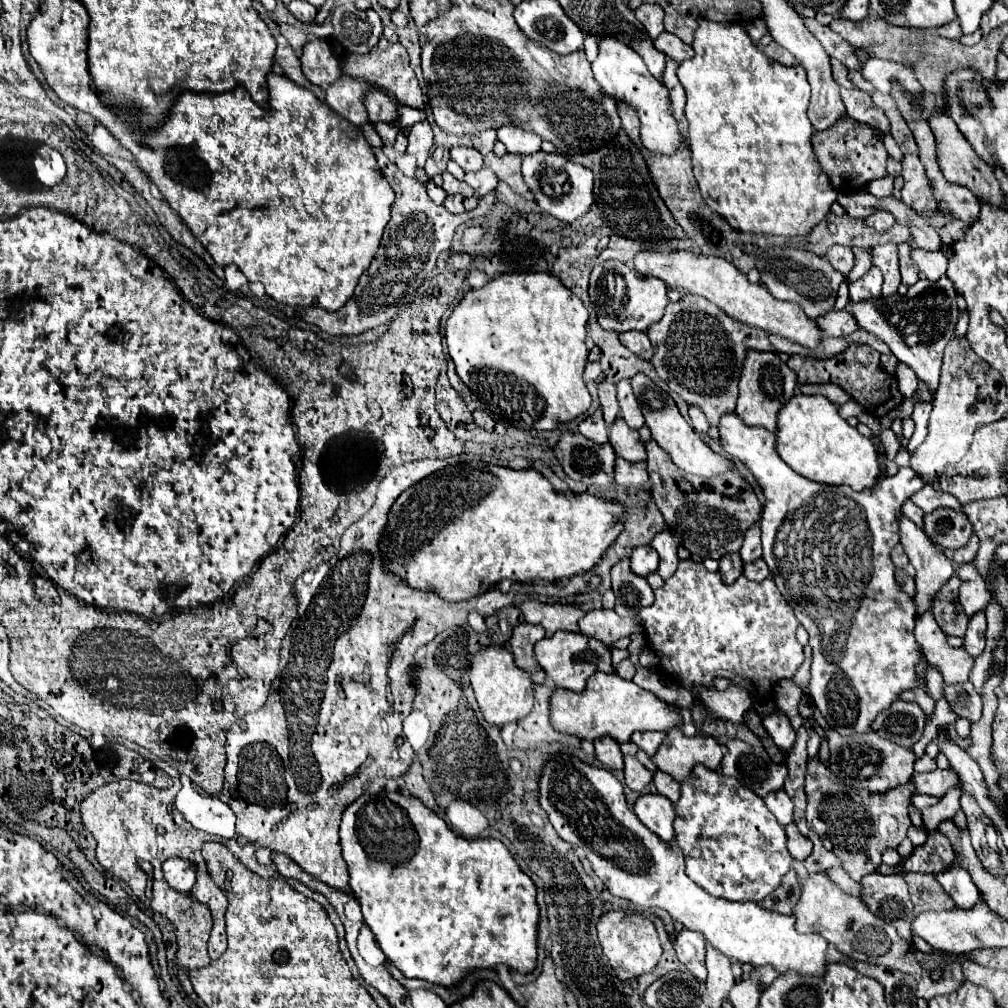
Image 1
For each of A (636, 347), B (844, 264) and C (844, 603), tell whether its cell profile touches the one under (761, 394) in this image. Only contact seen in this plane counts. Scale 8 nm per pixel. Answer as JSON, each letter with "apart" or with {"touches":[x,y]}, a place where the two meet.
{"A":"apart","B":"apart","C":{"touches":[753,425]}}

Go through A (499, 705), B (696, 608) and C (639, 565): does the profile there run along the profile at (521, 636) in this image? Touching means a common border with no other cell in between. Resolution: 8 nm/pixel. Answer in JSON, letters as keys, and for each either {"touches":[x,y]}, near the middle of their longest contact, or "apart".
{"A":{"touches":[518,666]},"B":"apart","C":"apart"}

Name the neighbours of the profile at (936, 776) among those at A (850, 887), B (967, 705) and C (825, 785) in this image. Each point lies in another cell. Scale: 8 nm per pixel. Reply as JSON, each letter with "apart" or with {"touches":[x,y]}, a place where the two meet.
{"A":"apart","B":"apart","C":{"touches":[912,785]}}

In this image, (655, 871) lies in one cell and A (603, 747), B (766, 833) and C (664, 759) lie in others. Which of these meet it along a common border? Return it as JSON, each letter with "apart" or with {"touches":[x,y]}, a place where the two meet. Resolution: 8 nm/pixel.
{"A":{"touches":[606,767]},"B":{"touches":[702,887]},"C":"apart"}

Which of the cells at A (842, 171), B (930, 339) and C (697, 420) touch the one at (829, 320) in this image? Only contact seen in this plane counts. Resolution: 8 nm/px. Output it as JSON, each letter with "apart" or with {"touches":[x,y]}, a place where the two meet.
{"A":"apart","B":{"touches":[853,316]},"C":"apart"}

